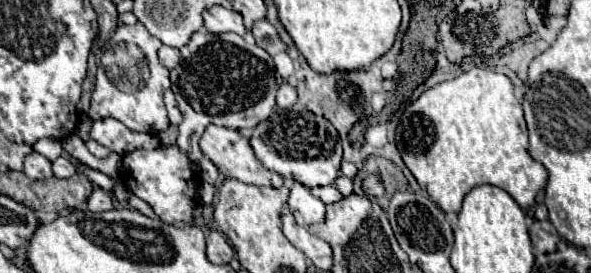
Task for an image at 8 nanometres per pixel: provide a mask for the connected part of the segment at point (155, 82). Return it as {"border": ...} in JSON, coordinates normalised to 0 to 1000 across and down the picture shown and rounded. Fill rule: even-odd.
{"border":[[[240,84],[230,92],[200,92],[196,121],[183,143],[176,172],[173,223],[166,231],[162,319],[152,363],[149,429],[156,443],[190,429],[210,451],[220,480],[267,495],[284,473],[288,443],[277,392],[277,333],[288,319],[284,260],[267,223],[267,179],[274,172]]]}

